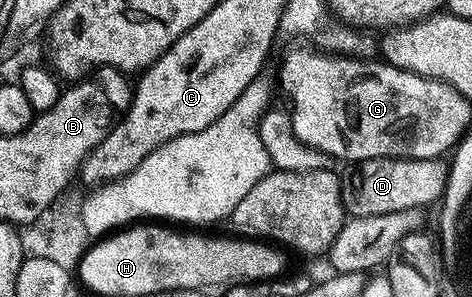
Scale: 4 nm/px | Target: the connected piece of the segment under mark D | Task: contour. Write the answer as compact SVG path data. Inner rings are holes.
M372 158L341 178L341 203L349 218L383 216L396 210L416 211L417 206L440 203L450 167L441 158Z

